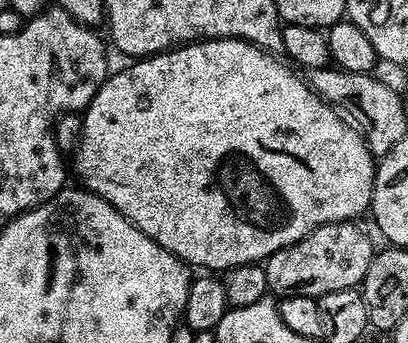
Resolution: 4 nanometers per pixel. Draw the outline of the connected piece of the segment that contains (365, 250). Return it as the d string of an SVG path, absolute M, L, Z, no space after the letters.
M356 220L333 221L325 226L317 226L314 232L310 232L302 240L298 240L281 250L275 250L263 263L269 291L273 295L286 298L306 296L318 300L326 292L342 292L359 287L366 276L366 268L370 268L370 260L374 253L372 238L359 226L360 224Z

